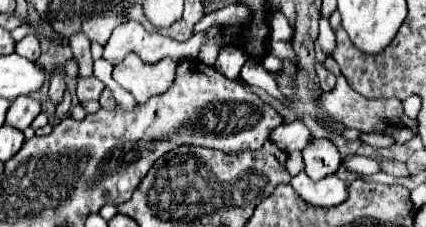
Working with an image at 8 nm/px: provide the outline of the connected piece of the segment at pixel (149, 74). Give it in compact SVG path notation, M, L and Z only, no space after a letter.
M135 52L113 68L113 78L133 94L137 102L147 102L151 96L163 94L175 80L177 62L163 58L155 64L145 64Z

